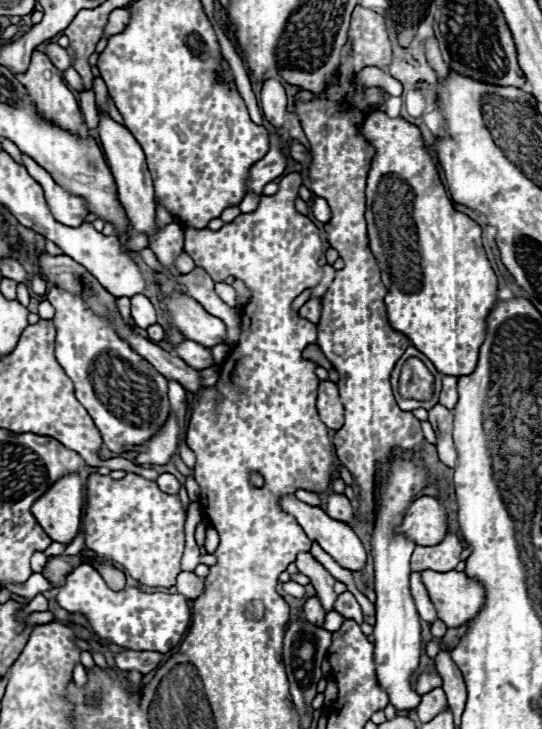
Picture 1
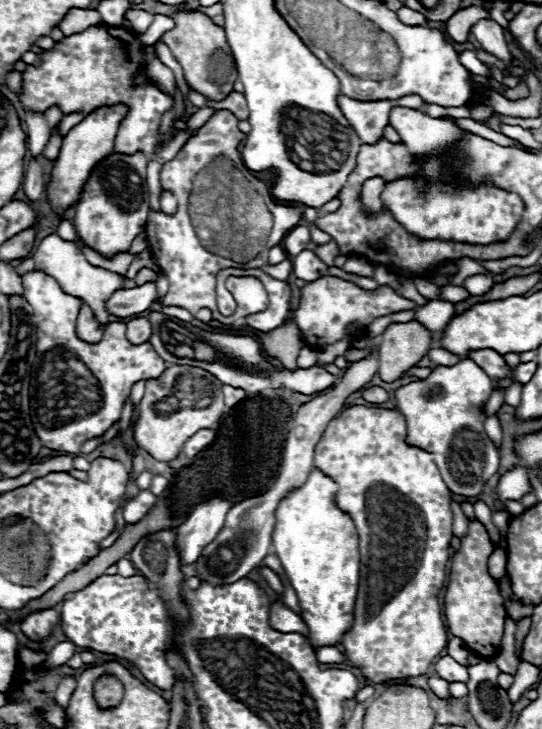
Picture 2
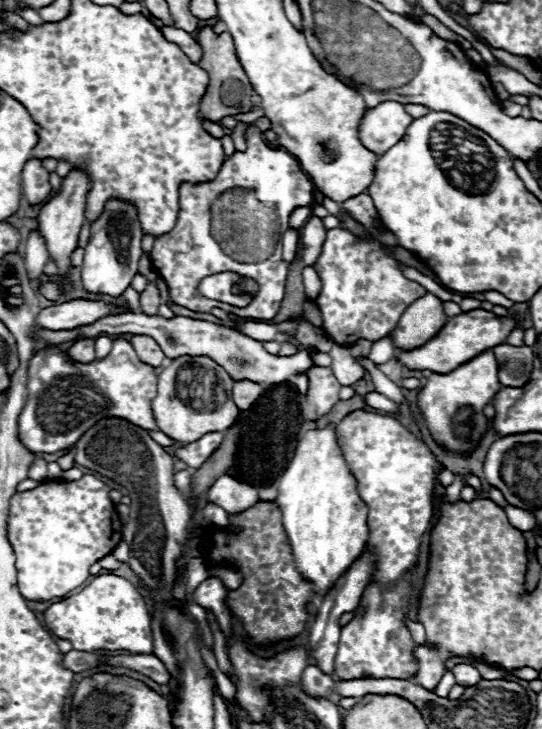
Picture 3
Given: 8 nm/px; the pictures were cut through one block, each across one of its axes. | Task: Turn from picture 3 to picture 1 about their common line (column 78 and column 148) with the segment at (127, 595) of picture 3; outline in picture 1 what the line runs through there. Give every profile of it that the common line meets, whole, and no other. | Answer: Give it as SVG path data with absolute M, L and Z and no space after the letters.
M84 562L76 566L66 582L58 588L58 604L68 612L80 612L92 630L110 644L130 648L130 650L154 650L170 652L190 624L188 598L182 594L162 594L162 592L142 592L140 588L126 588L114 592L106 586L100 572Z

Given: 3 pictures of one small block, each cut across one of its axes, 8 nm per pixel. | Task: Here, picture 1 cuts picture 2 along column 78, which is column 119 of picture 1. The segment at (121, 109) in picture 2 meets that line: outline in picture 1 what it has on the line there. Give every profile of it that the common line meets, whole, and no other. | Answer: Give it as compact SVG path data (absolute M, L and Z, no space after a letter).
M98 114L100 122L98 122L98 134L100 134L100 142L104 148L104 154L108 158L108 164L112 168L112 174L116 178L116 186L118 186L118 198L122 202L122 206L126 208L126 214L134 226L136 232L152 232L154 230L154 188L152 188L152 178L150 172L146 168L146 160L144 160L144 152L138 144L138 140L132 136L132 132L118 124L116 120L112 120L108 114Z

